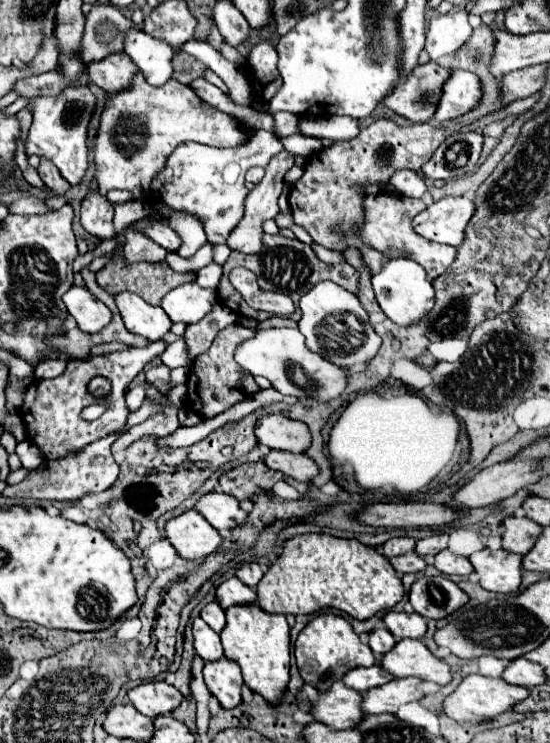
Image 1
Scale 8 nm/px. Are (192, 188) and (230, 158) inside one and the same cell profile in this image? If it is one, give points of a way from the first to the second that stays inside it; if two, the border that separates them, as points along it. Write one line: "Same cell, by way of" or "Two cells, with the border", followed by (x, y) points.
Same cell, by way of (197, 171)

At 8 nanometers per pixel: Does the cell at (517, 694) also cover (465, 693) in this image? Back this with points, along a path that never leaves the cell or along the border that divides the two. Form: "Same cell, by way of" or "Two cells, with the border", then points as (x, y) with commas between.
Same cell, by way of (505, 692), (478, 709)

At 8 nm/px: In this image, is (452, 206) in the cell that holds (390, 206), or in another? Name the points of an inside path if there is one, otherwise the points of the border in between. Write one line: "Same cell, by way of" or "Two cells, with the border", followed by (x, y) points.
Two cells, with the border (426, 207), (424, 211), (421, 211), (413, 219), (413, 229), (421, 237), (425, 237), (429, 241), (452, 245), (457, 248)

